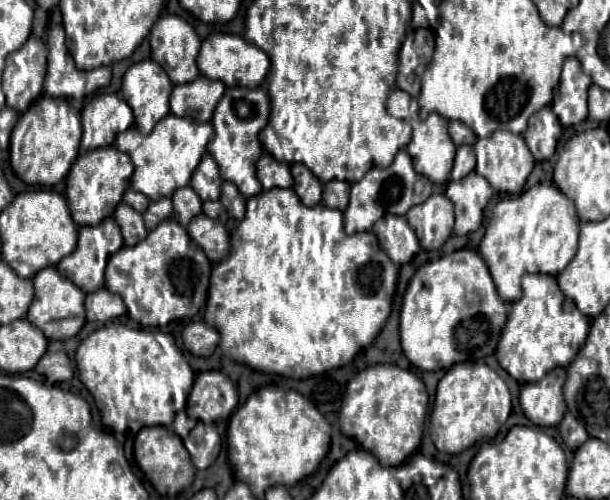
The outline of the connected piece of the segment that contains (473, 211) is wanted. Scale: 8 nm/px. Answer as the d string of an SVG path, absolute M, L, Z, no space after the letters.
M470 172L462 180L450 180L444 192L454 204L454 234L466 236L482 224L484 206L492 198L492 188L486 178L476 172Z

